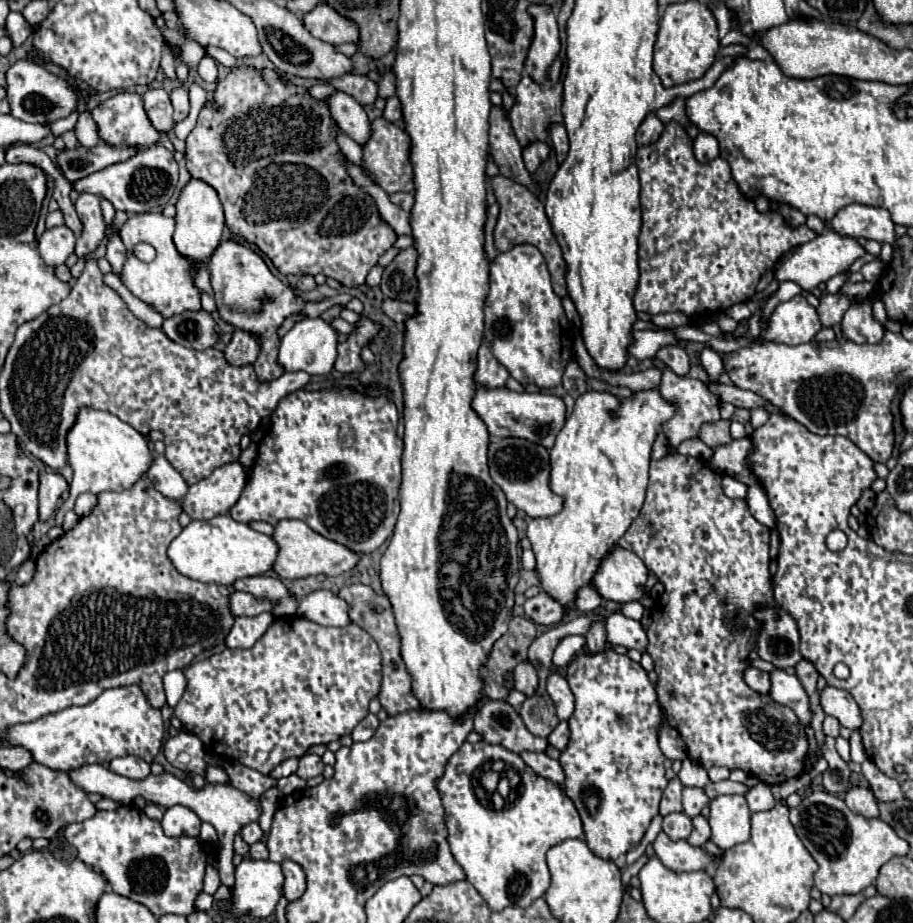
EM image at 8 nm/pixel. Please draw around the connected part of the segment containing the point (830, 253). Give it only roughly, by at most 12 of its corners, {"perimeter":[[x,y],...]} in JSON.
{"perimeter":[[826,228],[814,242],[786,252],[780,282],[806,292],[848,270],[866,250]]}

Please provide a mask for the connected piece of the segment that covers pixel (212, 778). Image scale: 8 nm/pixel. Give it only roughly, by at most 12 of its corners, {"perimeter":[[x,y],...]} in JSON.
{"perimeter":[[208,766],[206,780],[214,784],[230,784],[222,768]]}

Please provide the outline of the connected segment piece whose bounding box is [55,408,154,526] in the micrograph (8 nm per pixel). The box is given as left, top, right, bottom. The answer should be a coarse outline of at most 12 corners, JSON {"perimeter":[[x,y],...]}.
{"perimeter":[[82,408],[68,432],[70,498],[122,492],[154,456],[118,416]]}

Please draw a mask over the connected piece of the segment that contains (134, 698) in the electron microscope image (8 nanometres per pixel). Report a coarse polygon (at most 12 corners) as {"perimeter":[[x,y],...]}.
{"perimeter":[[138,684],[12,726],[52,770],[152,762],[160,710]]}

